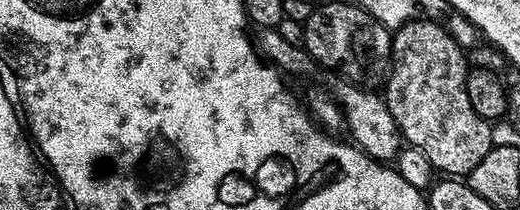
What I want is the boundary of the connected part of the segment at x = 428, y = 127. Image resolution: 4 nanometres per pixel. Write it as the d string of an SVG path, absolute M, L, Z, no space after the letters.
M419 19L401 25L392 37L392 64L390 76L384 86L384 96L388 111L392 111L392 119L396 119L405 144L411 149L424 151L428 155L428 163L432 163L439 174L449 175L454 179L465 178L488 155L493 146L490 134L491 122L485 121L476 111L472 111L472 103L466 90L466 74L468 64L458 41L434 19Z

